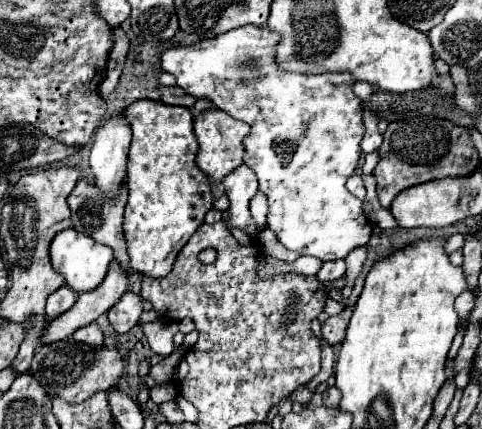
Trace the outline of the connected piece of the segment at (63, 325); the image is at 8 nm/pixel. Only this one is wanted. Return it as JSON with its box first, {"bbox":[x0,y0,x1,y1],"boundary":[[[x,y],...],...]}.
{"bbox":[41,261,129,345],"boundary":[[[111,261],[107,277],[97,289],[81,293],[69,311],[55,317],[51,323],[47,321],[41,335],[41,343],[47,345],[53,341],[63,341],[69,335],[73,335],[73,331],[77,331],[79,327],[97,321],[105,311],[109,311],[115,303],[119,303],[119,299],[127,291],[129,291],[129,275],[117,261]]]}

